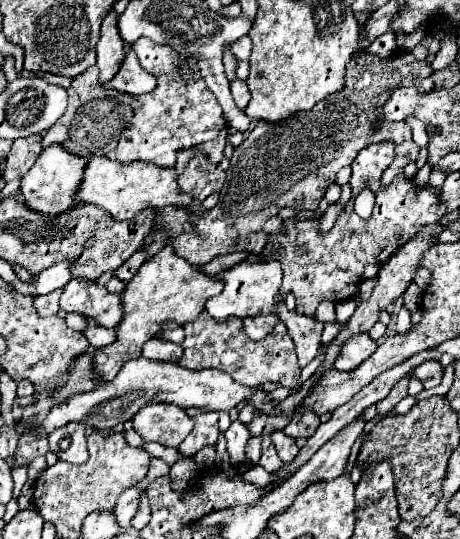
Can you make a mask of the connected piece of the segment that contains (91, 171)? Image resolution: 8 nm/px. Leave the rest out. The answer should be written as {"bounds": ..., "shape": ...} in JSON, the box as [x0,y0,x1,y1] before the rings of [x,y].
{"bounds":[75,156,193,220],"shape":[[[97,156],[87,162],[83,170],[83,180],[75,192],[75,202],[89,202],[113,216],[113,220],[131,220],[135,212],[143,208],[163,208],[167,204],[173,206],[189,206],[193,196],[183,192],[177,184],[175,168],[159,168],[155,164],[131,162],[119,164],[117,160],[109,160],[107,156]]]}

